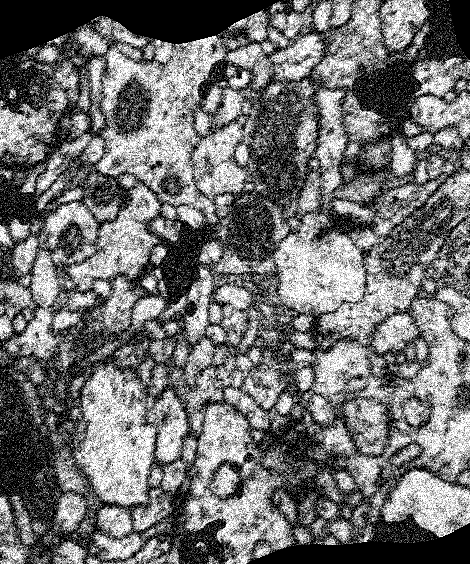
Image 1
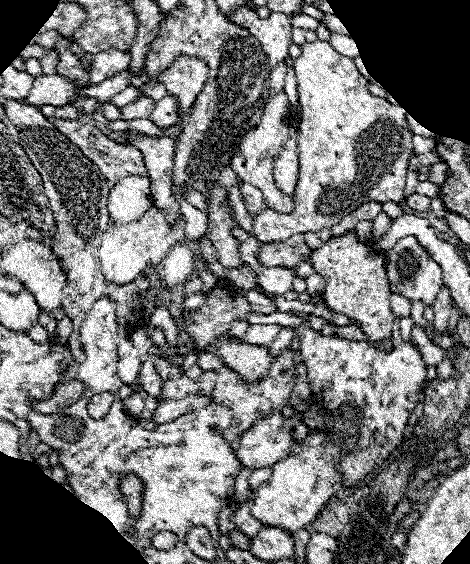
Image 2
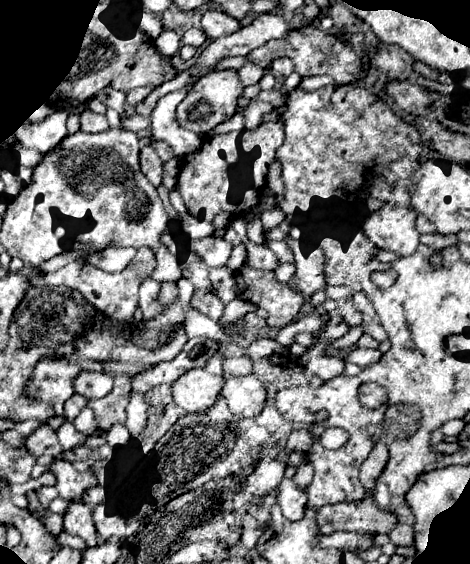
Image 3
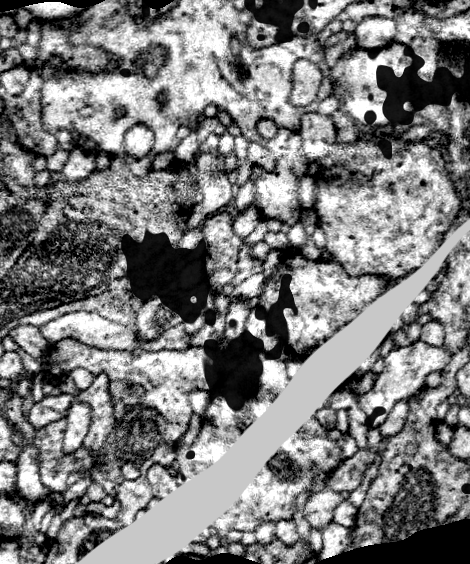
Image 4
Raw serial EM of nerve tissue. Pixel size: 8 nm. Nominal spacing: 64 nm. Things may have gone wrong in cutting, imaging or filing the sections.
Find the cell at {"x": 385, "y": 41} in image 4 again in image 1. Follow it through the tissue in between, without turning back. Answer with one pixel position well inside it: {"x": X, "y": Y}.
{"x": 118, "y": 523}

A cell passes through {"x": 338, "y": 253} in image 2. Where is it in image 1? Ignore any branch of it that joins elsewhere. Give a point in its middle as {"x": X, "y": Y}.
{"x": 125, "y": 245}

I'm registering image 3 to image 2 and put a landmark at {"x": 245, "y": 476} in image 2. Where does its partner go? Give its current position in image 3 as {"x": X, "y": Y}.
{"x": 431, "y": 240}

